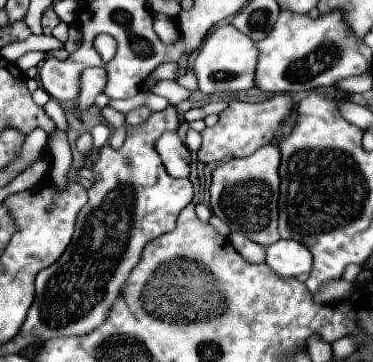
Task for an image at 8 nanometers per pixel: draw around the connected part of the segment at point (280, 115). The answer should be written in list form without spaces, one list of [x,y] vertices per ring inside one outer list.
[[[279,94],[273,98],[261,100],[261,102],[231,100],[229,106],[219,114],[219,122],[201,132],[203,144],[197,152],[199,162],[211,164],[211,162],[223,162],[227,158],[251,156],[261,146],[273,142],[277,128],[291,116],[293,108],[295,108],[295,104],[293,104],[293,98],[289,94]]]

